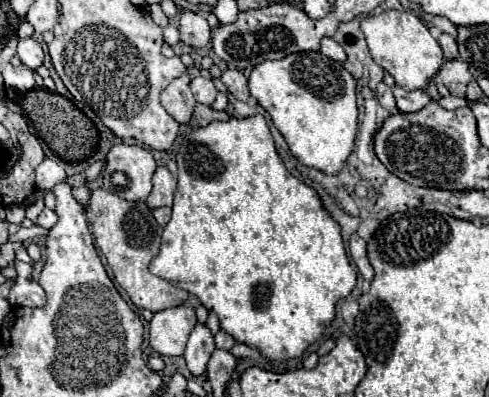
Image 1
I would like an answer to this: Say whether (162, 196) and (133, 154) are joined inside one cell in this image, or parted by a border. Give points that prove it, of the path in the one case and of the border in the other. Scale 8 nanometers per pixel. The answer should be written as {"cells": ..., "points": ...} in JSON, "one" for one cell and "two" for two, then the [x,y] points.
{"cells":"two","points":[[145,201],[148,199],[148,196],[152,191],[153,175],[159,164]]}

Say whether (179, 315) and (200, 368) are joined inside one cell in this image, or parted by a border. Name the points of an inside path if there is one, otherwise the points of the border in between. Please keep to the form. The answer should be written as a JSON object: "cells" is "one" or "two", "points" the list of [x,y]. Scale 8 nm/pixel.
{"cells":"two","points":[[183,356],[188,343],[188,338],[190,337],[190,334],[192,333],[194,326],[196,326],[197,323],[199,323]]}

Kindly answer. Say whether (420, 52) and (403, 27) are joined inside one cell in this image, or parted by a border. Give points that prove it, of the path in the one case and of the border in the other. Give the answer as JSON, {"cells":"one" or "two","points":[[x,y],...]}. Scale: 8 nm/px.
{"cells":"one","points":[[405,42]]}

